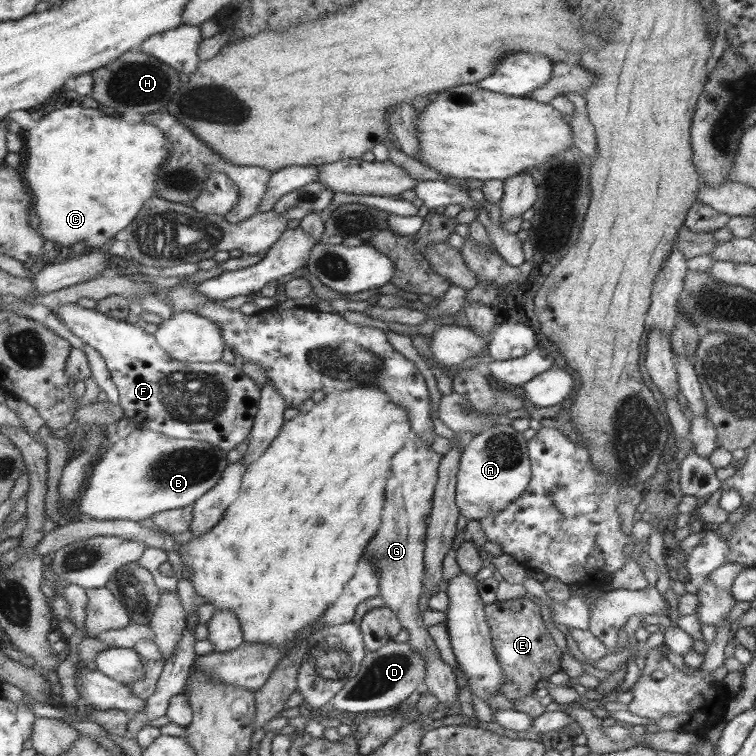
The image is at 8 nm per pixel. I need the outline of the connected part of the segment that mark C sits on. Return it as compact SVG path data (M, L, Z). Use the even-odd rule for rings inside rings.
M67 106L42 117L37 127L28 132L23 150L25 165L21 170L32 192L32 212L39 219L41 236L55 242L56 247L87 242L93 249L108 244L136 219L140 209L155 195L156 172L167 160L168 148L172 148L168 137L156 125L127 115L113 117L95 106Z

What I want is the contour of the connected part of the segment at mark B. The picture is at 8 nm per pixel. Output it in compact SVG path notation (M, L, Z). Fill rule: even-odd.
M135 429L125 438L115 438L112 442L112 447L107 450L101 460L93 465L90 478L87 480L86 488L83 489L81 499L79 499L78 502L78 513L87 514L87 516L91 516L93 520L133 520L139 522L139 520L156 515L157 512L183 508L192 505L201 495L207 494L212 487L215 487L227 464L226 452L223 452L223 450L219 448L215 448L213 444L193 439L174 439L173 437L168 437L164 433L155 432L151 429Z

